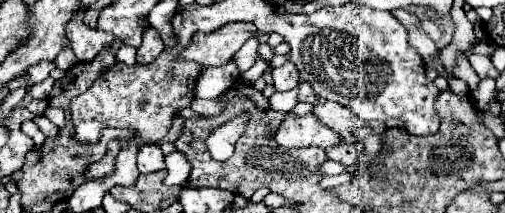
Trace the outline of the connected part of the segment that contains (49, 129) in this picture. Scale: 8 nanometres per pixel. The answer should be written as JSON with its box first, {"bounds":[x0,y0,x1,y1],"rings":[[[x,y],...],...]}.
{"bounds":[34,116,58,138],"rings":[[[36,116],[34,122],[36,122],[36,126],[38,126],[46,136],[50,136],[50,138],[54,138],[54,136],[58,134],[58,128],[56,128],[46,116]]]}

